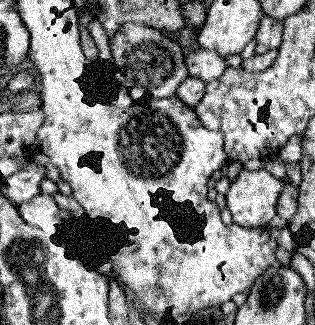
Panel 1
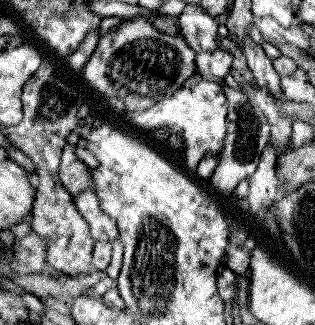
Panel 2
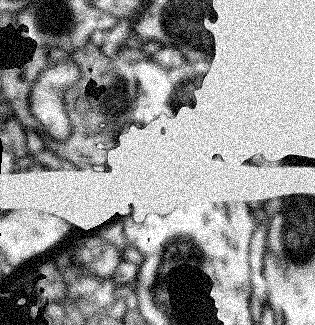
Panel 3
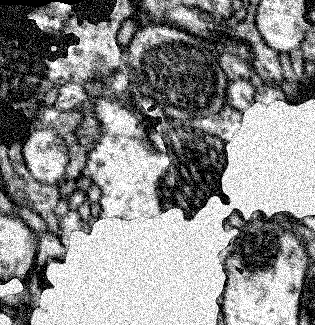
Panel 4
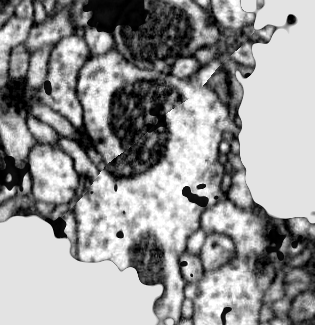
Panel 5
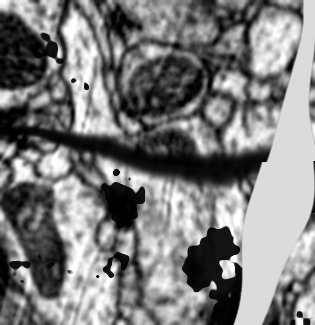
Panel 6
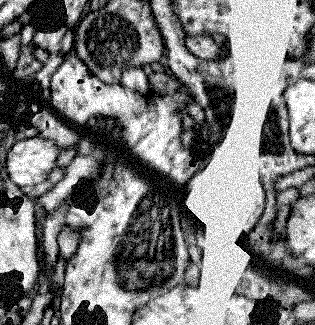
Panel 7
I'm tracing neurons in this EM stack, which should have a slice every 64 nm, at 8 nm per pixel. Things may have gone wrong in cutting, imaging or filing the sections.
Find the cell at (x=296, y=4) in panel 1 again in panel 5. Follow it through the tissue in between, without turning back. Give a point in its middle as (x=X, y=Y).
(x=24, y=10)

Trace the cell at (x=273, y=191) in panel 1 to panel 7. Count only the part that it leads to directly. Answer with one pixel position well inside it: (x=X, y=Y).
(x=28, y=158)

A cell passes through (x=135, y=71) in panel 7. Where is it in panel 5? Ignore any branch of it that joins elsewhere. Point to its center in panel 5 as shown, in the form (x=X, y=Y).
(x=184, y=68)

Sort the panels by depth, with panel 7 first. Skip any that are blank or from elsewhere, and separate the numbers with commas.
7, 2, 3, 5, 4, 6, 1

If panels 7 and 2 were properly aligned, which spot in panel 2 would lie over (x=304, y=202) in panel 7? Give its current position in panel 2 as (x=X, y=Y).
(x=17, y=174)

